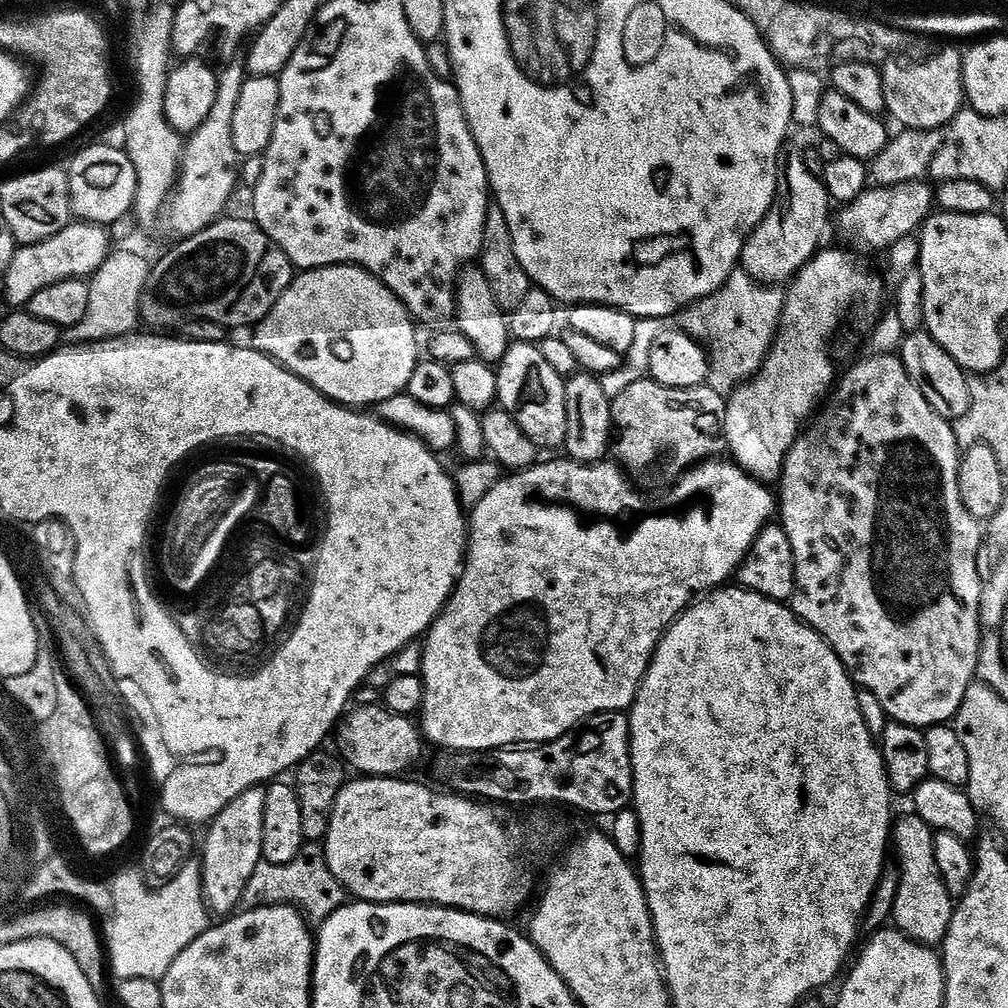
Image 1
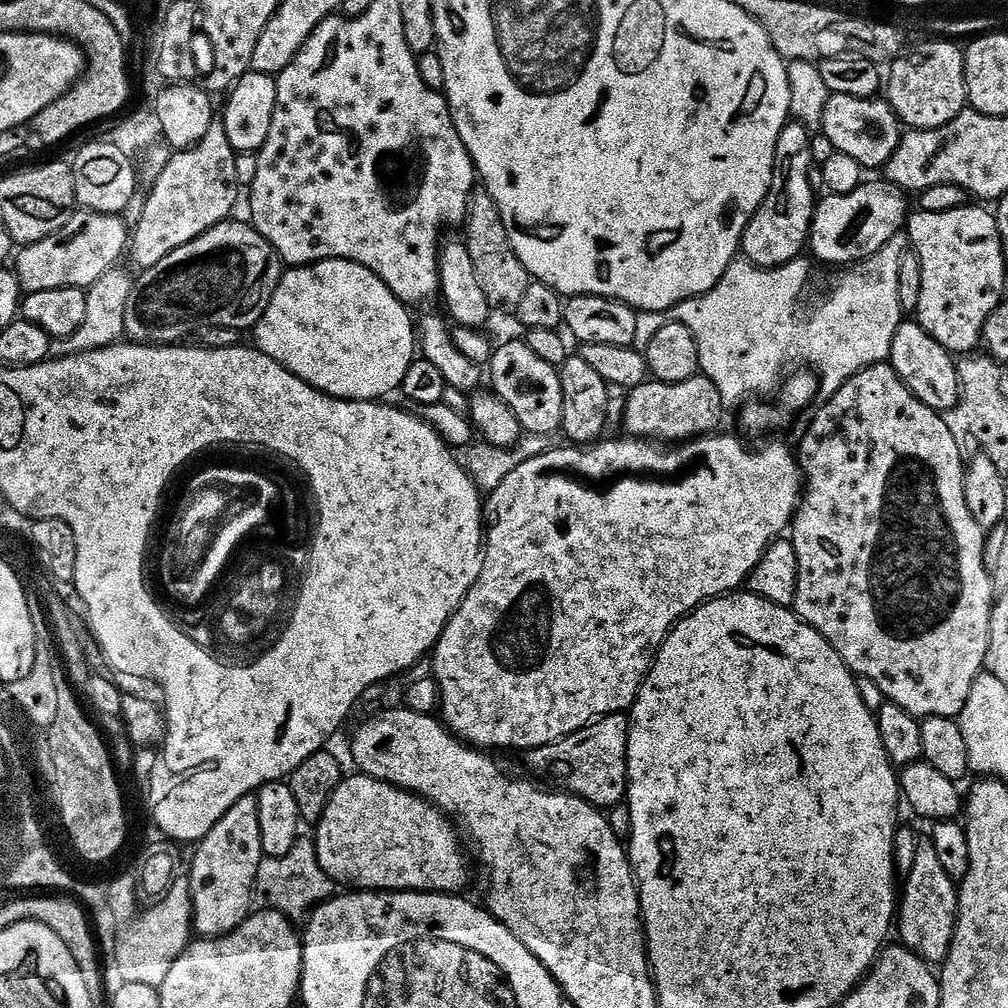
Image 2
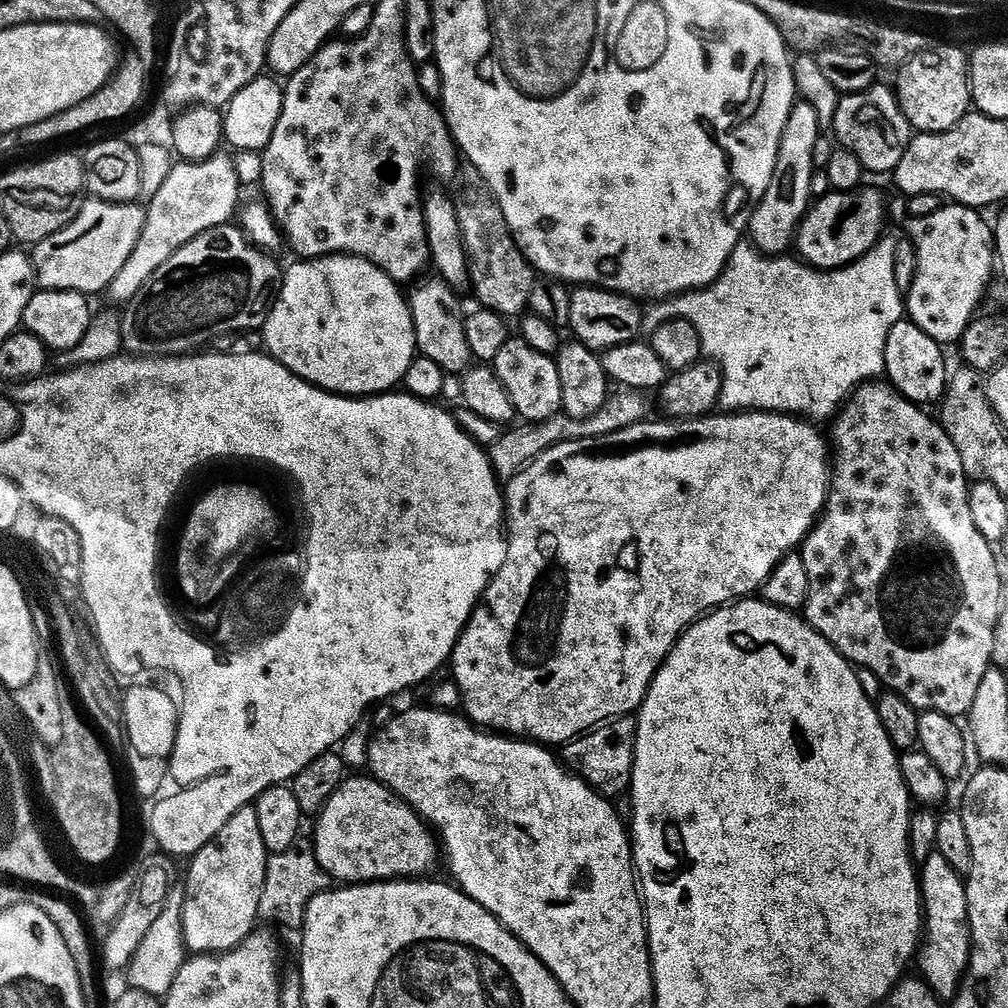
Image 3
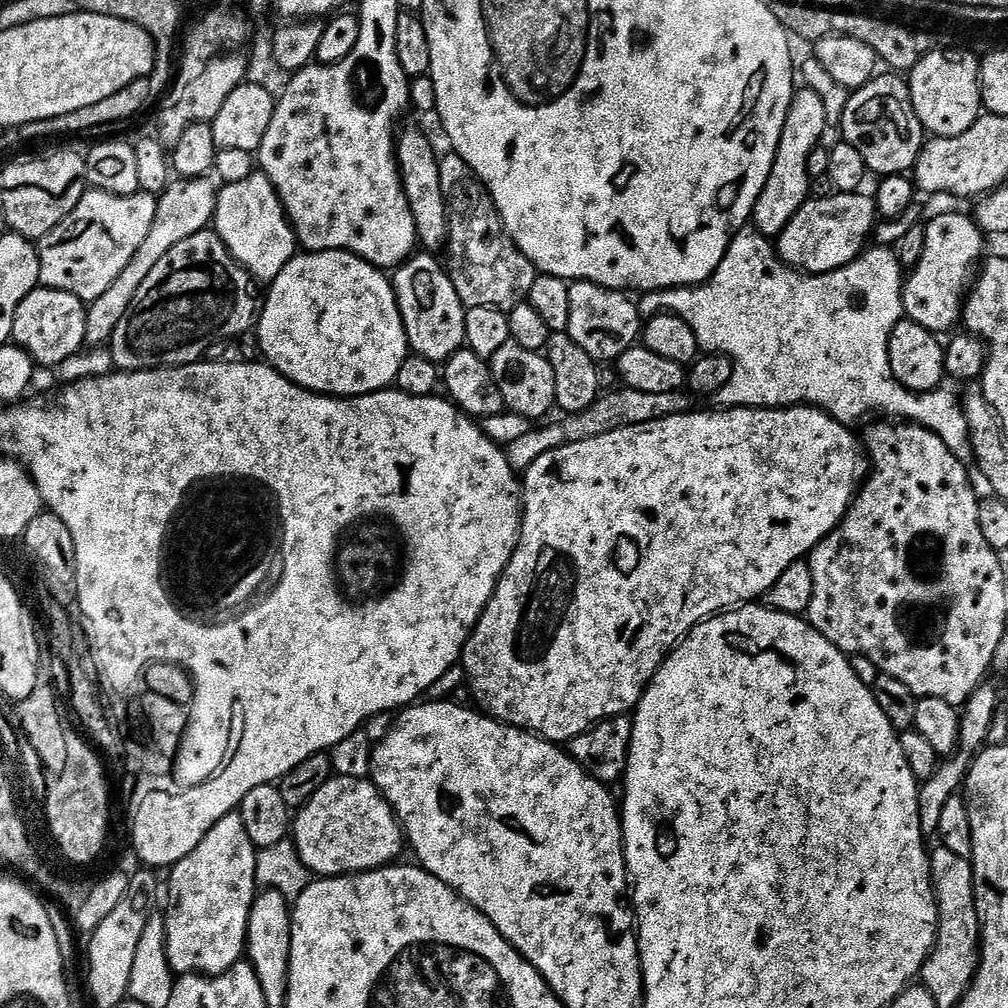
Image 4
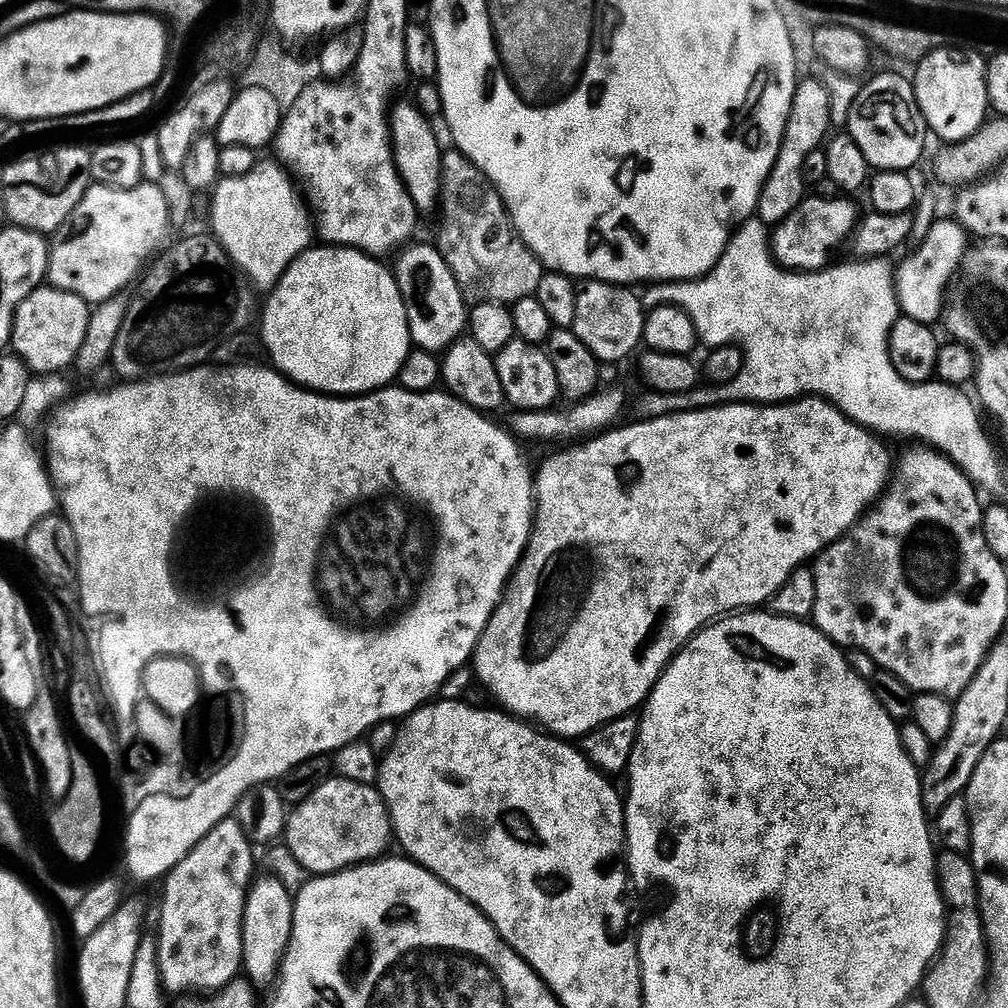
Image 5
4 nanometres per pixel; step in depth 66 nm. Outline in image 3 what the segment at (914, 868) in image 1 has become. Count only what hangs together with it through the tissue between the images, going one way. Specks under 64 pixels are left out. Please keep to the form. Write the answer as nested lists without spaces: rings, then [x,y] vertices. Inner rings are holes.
[[[935,850],[919,869],[918,875],[922,897],[922,943],[918,948],[921,972],[919,975],[941,1001],[948,1002],[958,991],[972,953],[966,880],[961,873],[954,870],[954,866],[950,866],[950,862],[946,862],[946,858],[942,858],[940,852]]]

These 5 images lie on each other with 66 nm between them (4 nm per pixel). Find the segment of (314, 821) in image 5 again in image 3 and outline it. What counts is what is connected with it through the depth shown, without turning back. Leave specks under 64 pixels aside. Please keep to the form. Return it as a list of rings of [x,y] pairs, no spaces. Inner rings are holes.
[[[360,774],[357,780],[345,779],[344,783],[329,796],[320,809],[316,820],[314,851],[325,874],[344,886],[375,884],[378,880],[406,880],[424,878],[438,864],[438,840],[423,818],[405,800],[399,800],[386,785],[375,778]]]

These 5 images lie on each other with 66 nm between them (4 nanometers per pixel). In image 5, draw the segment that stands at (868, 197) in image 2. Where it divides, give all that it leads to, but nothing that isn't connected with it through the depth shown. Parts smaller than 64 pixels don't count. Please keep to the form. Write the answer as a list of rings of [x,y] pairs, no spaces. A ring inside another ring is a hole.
[[[806,198],[781,224],[775,225],[770,236],[770,251],[777,265],[802,272],[819,272],[829,267],[832,248],[838,247],[844,239],[845,243],[858,223],[856,208],[848,200],[851,199]]]

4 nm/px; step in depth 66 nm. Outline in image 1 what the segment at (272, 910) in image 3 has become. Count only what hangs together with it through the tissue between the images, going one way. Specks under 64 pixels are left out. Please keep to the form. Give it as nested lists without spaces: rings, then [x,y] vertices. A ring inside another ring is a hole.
[[[308,842],[294,862],[278,864],[261,860],[246,884],[241,905],[245,909],[260,909],[270,905],[291,904],[300,908],[309,921],[323,922],[347,902],[347,889],[325,862],[323,847],[319,843]]]

